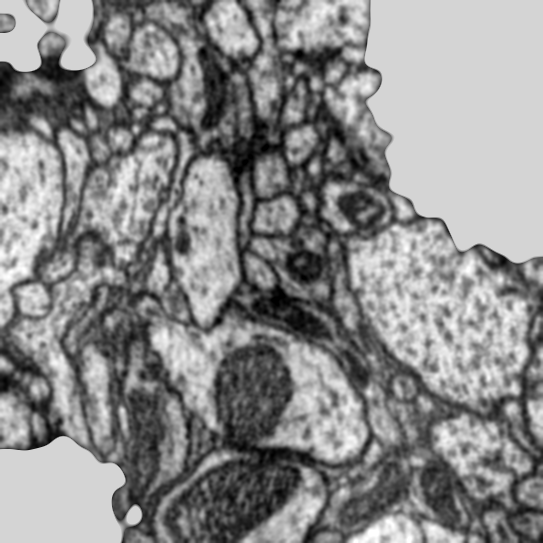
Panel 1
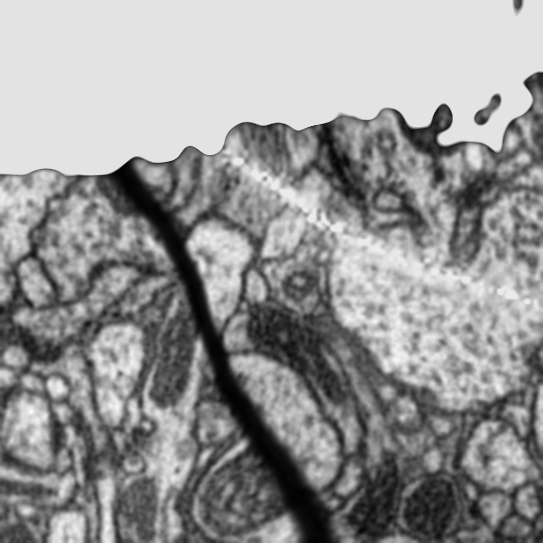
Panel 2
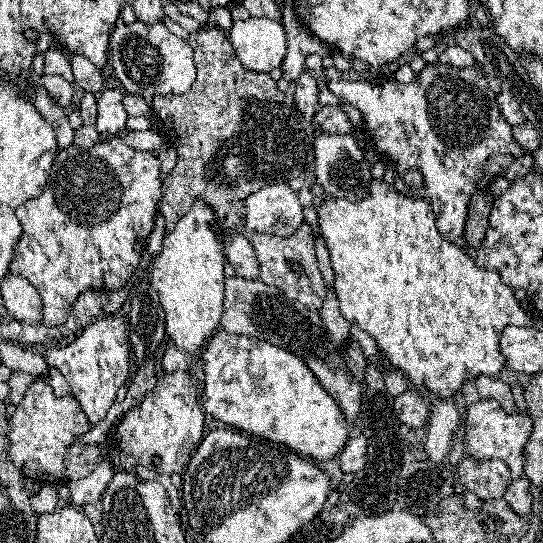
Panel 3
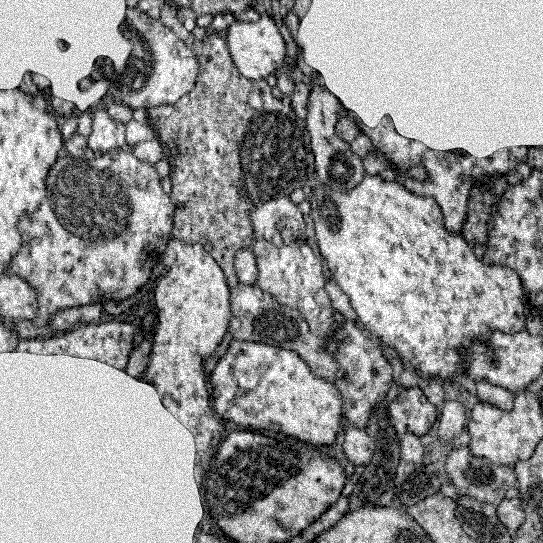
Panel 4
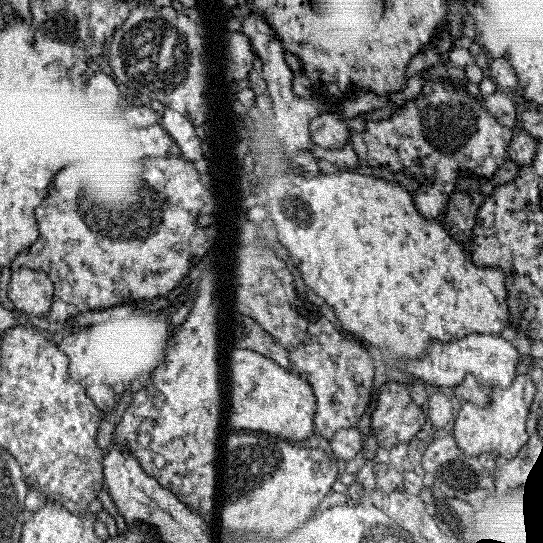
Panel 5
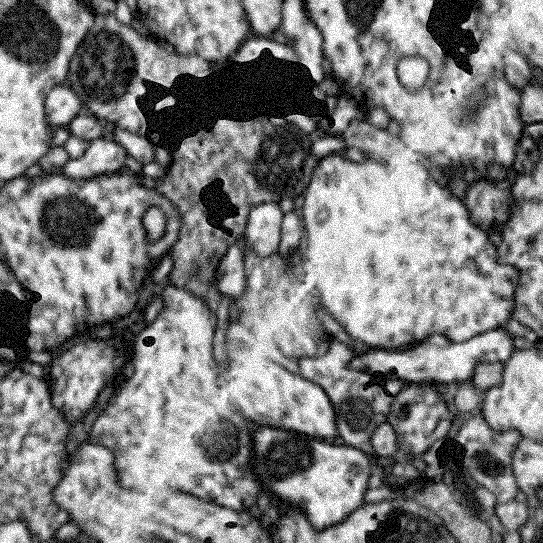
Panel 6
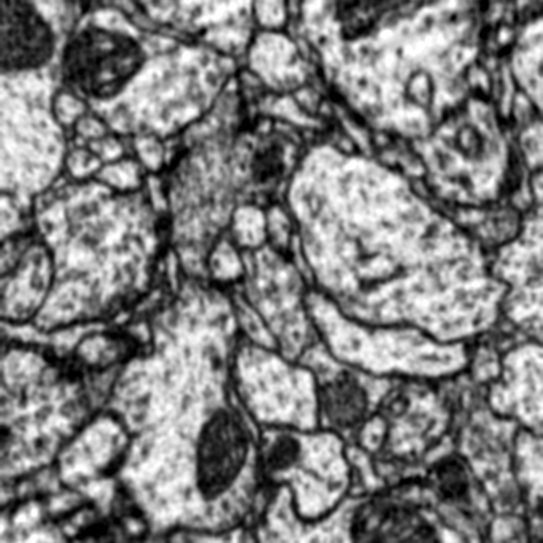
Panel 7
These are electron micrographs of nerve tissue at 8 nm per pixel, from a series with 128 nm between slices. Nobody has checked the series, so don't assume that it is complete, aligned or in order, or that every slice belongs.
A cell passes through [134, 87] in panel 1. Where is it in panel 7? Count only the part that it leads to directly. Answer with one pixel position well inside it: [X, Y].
[89, 127]

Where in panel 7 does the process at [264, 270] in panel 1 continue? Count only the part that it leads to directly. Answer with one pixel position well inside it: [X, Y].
[225, 265]

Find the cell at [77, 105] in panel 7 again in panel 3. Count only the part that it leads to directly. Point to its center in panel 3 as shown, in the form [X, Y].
[61, 91]

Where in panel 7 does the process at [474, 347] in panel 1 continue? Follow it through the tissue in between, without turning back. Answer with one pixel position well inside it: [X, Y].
[391, 261]

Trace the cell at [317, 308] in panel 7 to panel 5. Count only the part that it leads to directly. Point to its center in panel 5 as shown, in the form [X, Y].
[495, 362]

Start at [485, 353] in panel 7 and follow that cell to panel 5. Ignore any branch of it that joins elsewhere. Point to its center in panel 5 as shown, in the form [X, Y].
[470, 391]

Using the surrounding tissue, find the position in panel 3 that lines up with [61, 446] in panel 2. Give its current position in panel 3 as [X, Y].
[61, 450]

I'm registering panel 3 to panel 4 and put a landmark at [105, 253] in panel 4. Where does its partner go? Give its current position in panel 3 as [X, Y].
[101, 244]

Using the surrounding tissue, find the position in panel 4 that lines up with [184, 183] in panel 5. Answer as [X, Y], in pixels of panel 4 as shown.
[140, 185]

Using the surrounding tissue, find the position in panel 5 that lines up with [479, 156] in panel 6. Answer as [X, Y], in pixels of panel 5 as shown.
[452, 176]

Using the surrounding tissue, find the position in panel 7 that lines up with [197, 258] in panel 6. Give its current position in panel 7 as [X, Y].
[197, 253]

